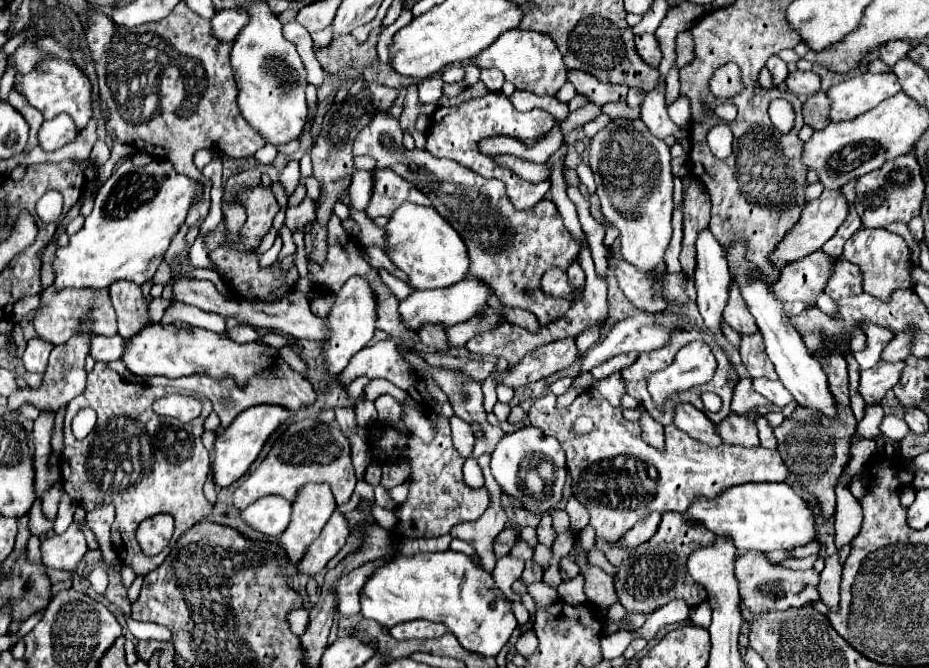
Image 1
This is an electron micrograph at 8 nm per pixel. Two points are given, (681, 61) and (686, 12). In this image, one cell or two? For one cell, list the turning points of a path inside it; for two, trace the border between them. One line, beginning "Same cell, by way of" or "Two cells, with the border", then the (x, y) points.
Two cells, with the border (673, 65), (674, 60), (676, 59), (675, 47), (677, 35), (679, 33), (682, 33), (683, 31), (690, 30)

